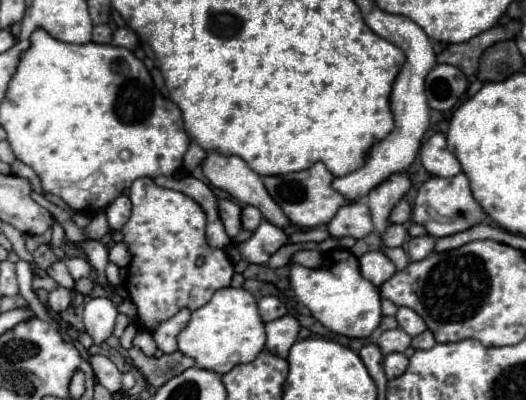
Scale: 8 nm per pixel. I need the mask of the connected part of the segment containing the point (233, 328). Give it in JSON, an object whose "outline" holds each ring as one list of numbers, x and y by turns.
{"outline":[[225,287,215,291,209,303,191,313,189,323,177,335,179,351,195,359,199,369,219,375,231,371,239,363,251,363,265,345,265,323,259,317,255,297,243,287]]}

